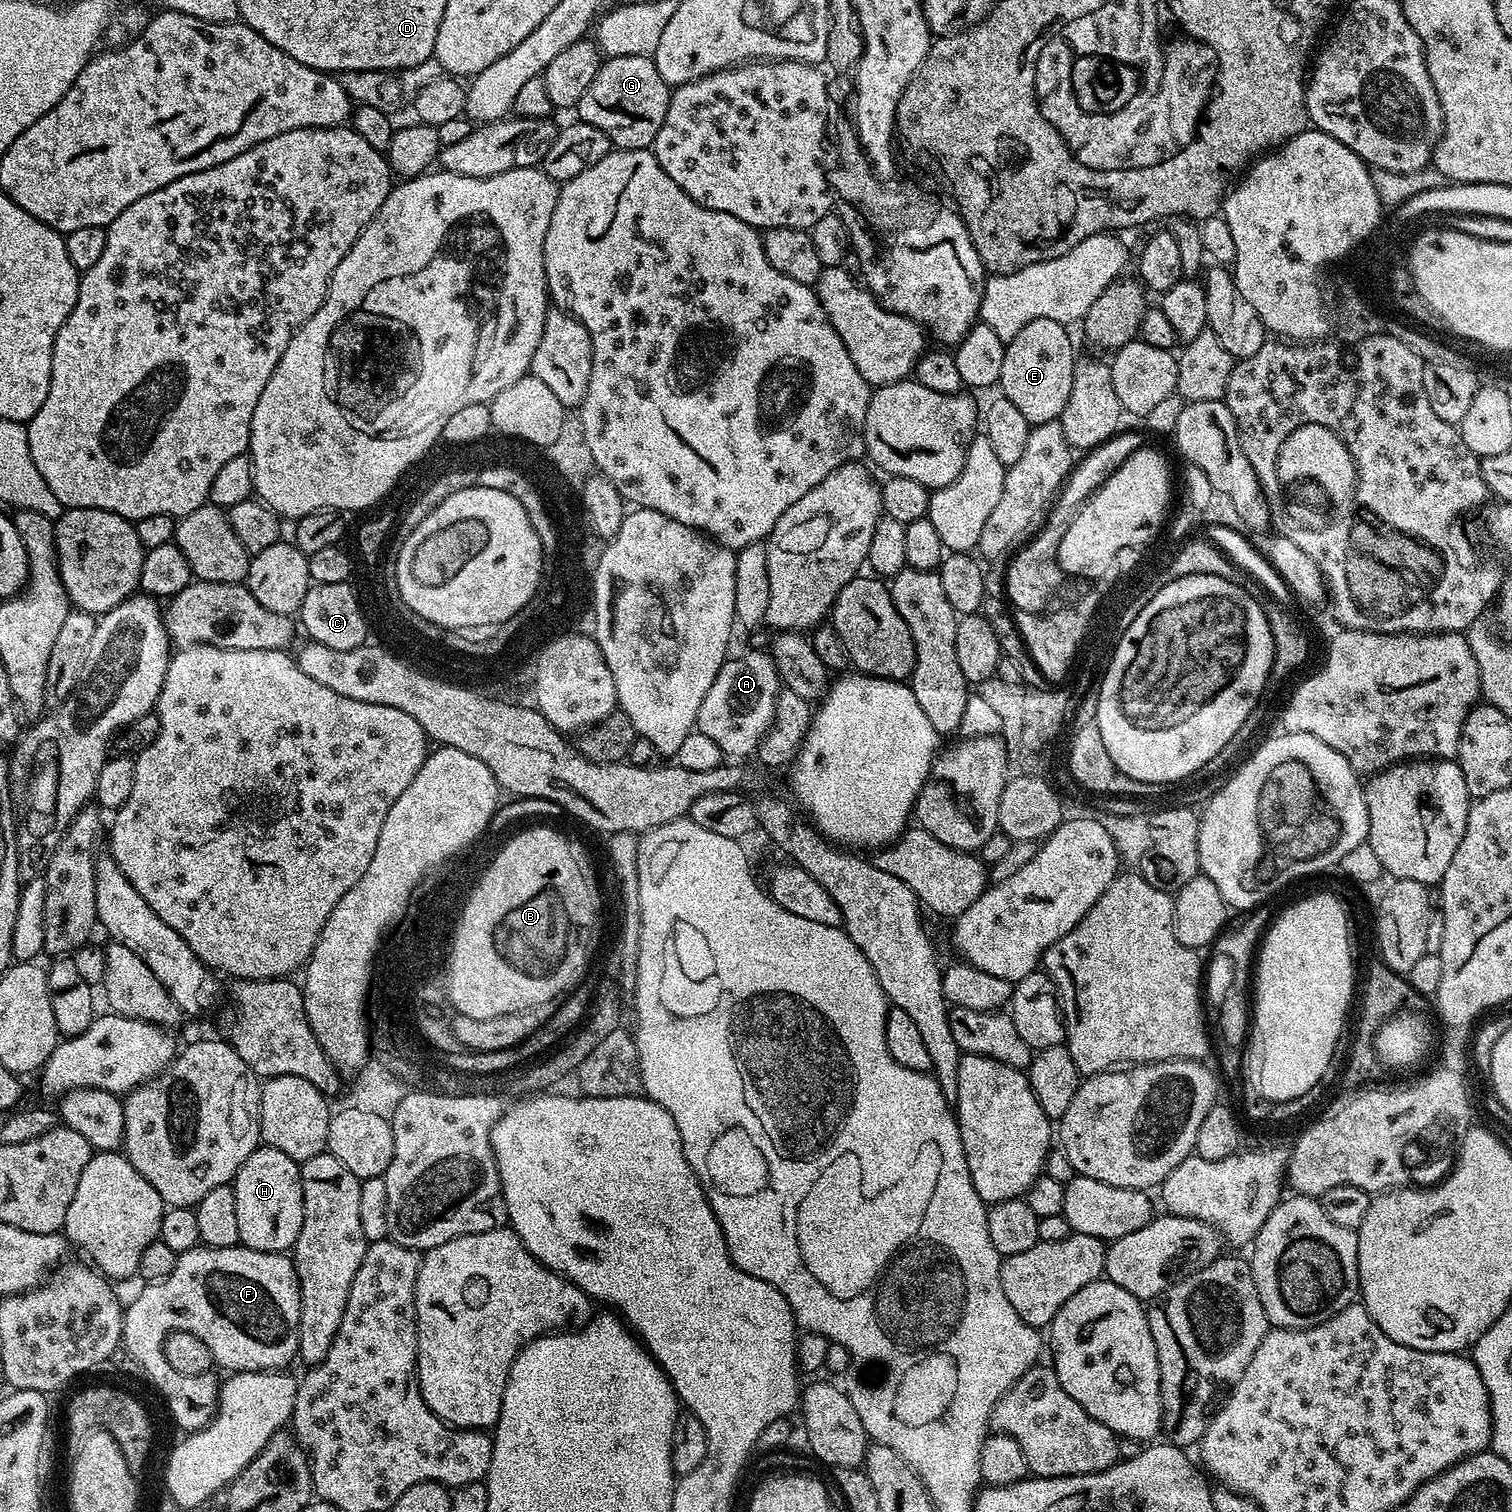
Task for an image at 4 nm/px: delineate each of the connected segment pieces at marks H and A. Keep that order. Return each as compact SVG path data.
M261 1146L246 1158L234 1181L238 1234L243 1247L282 1253L295 1249L298 1222L304 1216L304 1191L299 1175L300 1164L282 1154L282 1150Z
M767 651L752 652L749 656L740 656L737 660L725 659L724 665L718 670L718 678L714 678L714 686L706 690L706 698L702 698L702 706L698 706L698 718L695 731L706 734L713 742L718 742L718 750L722 750L725 757L751 757L760 744L760 739L773 727L776 718L776 695L782 687L780 676L776 673L776 664Z

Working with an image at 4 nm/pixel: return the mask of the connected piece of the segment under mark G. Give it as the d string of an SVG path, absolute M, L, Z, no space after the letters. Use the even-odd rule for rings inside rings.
M651 55L647 56L609 56L601 63L598 74L594 74L594 82L586 86L586 94L576 103L574 112L583 123L598 126L602 134L609 136L617 149L646 148L651 149L656 140L658 130L662 130L662 122L666 118L666 110L672 93L670 85L658 74L658 66Z

